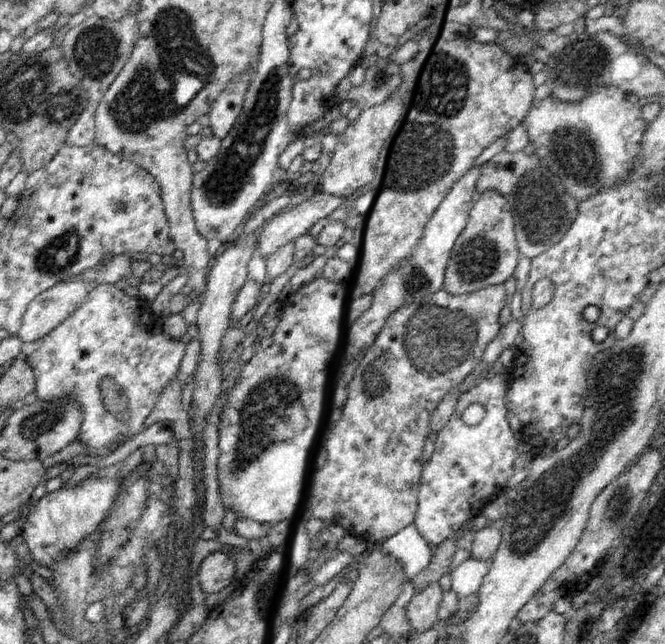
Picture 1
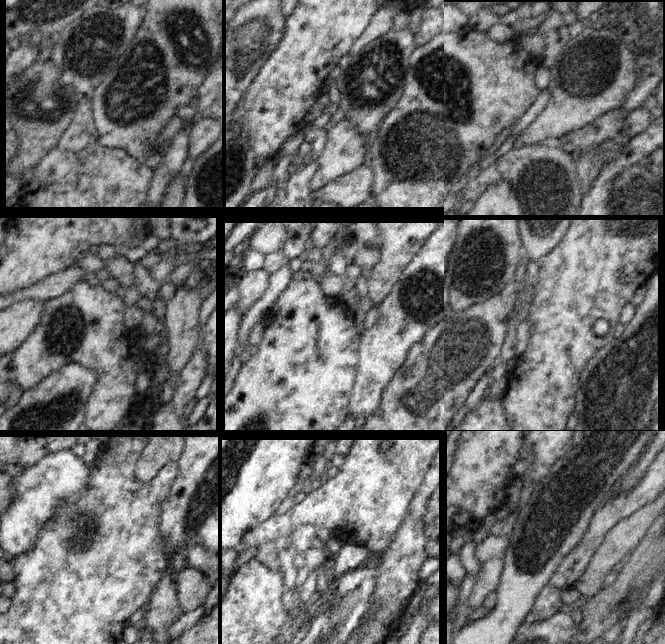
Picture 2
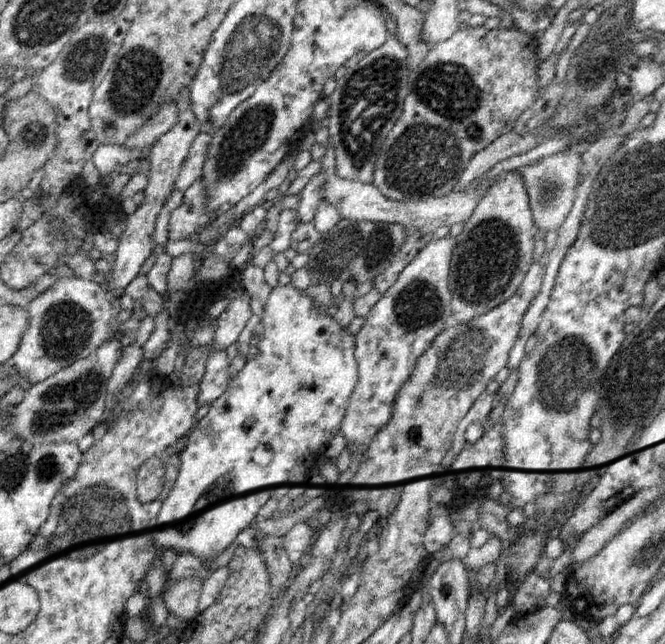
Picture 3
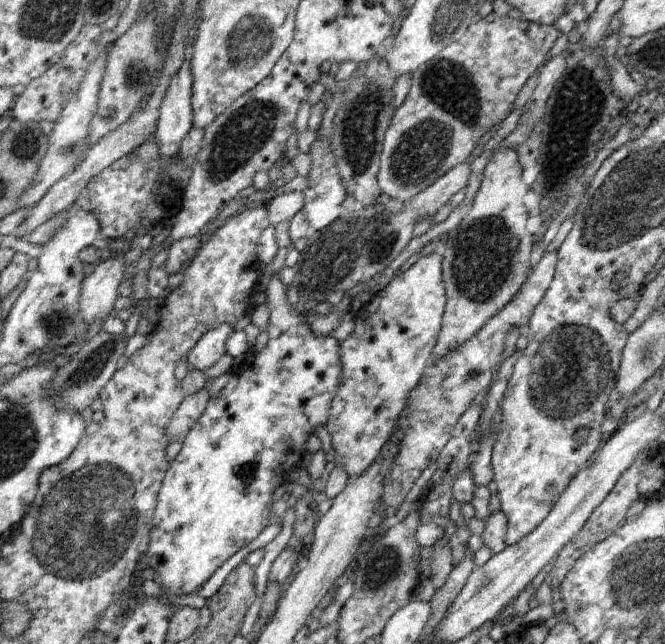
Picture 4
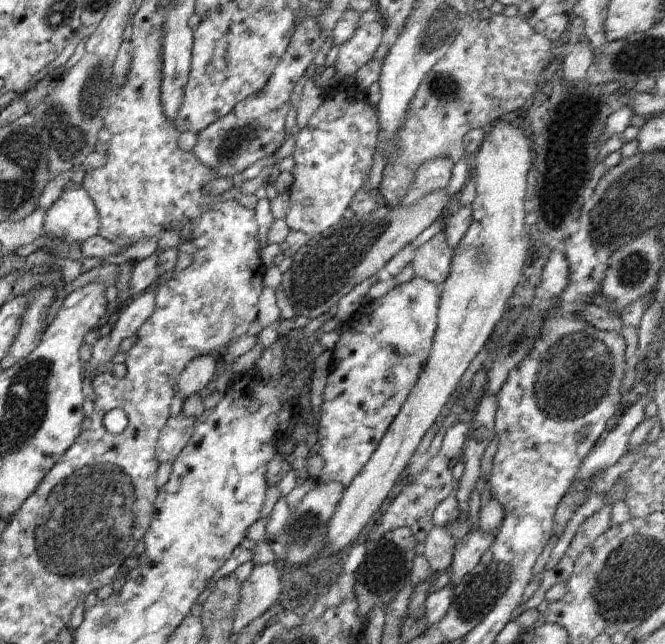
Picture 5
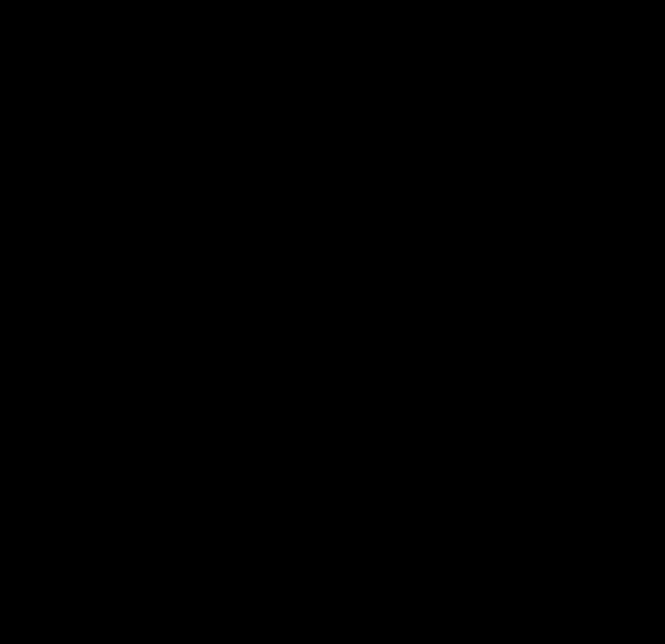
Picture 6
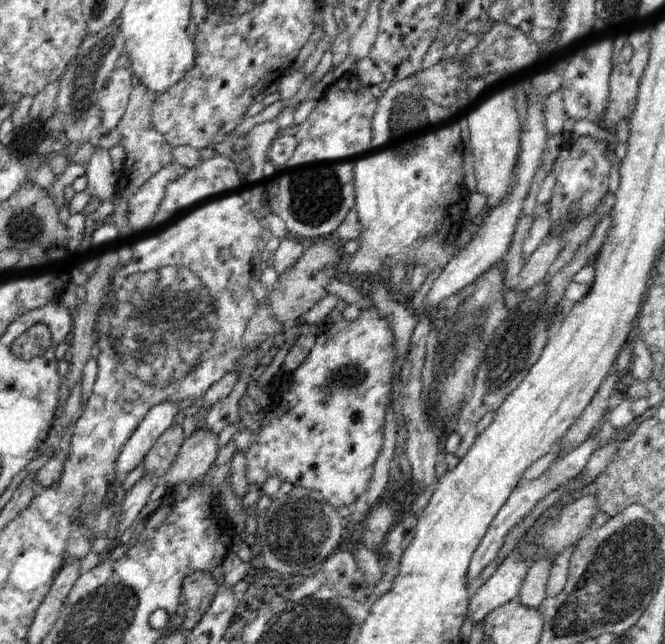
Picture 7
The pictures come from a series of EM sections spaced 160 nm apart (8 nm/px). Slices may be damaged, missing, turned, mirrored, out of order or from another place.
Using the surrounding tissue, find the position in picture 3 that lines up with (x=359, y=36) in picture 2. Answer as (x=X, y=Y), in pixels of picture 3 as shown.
(x=356, y=49)

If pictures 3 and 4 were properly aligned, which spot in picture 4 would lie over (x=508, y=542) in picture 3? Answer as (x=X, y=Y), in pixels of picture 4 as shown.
(x=510, y=552)

